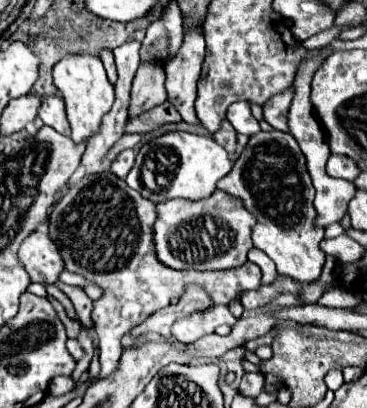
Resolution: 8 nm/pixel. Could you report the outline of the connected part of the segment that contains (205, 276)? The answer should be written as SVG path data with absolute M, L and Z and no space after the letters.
M109 171L83 177L77 185L69 187L65 195L53 205L49 215L49 237L59 247L65 269L83 275L87 281L97 283L105 291L103 297L95 301L91 313L99 335L99 361L103 361L99 377L115 371L121 357L121 337L135 325L143 323L149 315L167 307L171 299L181 297L187 283L203 285L213 301L221 305L229 305L241 291L261 285L261 271L251 261L235 269L203 273L173 271L161 265L153 247L155 219L155 205Z

